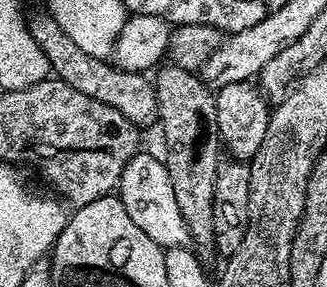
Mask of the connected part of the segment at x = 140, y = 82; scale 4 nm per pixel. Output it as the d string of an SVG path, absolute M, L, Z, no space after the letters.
M33 19L29 29L43 53L47 55L47 61L57 80L68 83L68 87L76 87L80 95L88 95L100 103L116 107L116 111L120 111L120 115L124 115L124 119L131 121L135 127L143 127L142 125L153 122L155 124L159 120L158 93L154 90L153 80L146 73L127 73L125 69L117 68L101 57L93 57L80 51L80 47L76 47L76 43L68 39L68 35L53 19Z

